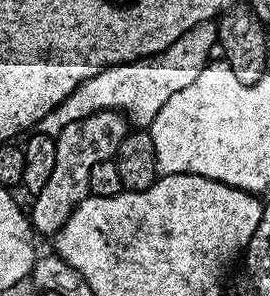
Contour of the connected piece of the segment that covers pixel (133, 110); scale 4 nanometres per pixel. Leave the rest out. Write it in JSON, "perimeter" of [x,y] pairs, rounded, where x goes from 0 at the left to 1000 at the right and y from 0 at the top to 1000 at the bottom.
{"perimeter":[[[759,68],[741,74],[741,88],[696,101],[696,115],[652,128],[652,142],[637,142],[637,155],[622,155],[622,169],[593,182],[389,230],[370,250],[289,284],[281,304],[267,304],[267,318],[237,331],[237,345],[222,345],[222,358],[196,365],[137,419],[137,443],[211,466],[237,426],[296,412],[359,378],[444,378],[500,436],[552,436],[578,385],[593,385],[607,361],[607,345],[622,345],[622,331],[637,331],[652,304],[685,304],[704,280],[726,277],[741,236],[756,236],[781,199],[778,172],[789,162],[796,172],[807,145],[804,78],[793,68]]]}

